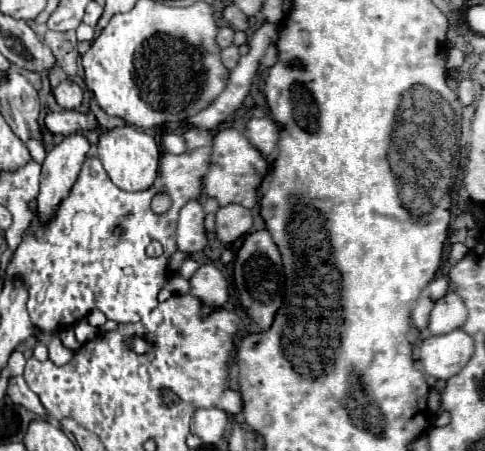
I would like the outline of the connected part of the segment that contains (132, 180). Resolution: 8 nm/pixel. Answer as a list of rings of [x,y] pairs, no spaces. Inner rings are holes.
[[[120,126],[112,130],[104,130],[98,138],[98,158],[104,164],[110,180],[128,192],[146,190],[152,186],[156,174],[158,174],[158,160],[160,160],[160,148],[152,136],[146,136],[144,132],[136,130],[134,126]]]

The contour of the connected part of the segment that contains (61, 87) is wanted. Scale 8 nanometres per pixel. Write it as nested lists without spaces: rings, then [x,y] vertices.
[[[68,78],[68,80],[60,82],[60,84],[54,88],[54,98],[56,98],[56,102],[58,102],[60,108],[64,108],[64,110],[74,110],[74,108],[78,108],[80,102],[82,102],[82,88]]]

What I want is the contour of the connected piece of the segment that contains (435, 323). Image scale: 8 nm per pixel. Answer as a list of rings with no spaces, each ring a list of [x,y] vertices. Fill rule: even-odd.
[[[448,292],[444,298],[440,298],[432,312],[430,312],[430,322],[428,330],[438,336],[438,334],[448,334],[456,328],[462,328],[468,312],[462,302],[462,298],[456,292]]]

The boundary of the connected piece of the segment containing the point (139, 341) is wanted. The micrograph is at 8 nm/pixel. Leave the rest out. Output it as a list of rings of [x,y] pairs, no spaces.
[[[134,336],[134,338],[130,338],[130,350],[134,350],[136,354],[146,354],[146,352],[154,350],[154,346],[152,346],[152,342],[148,342],[146,338]]]

